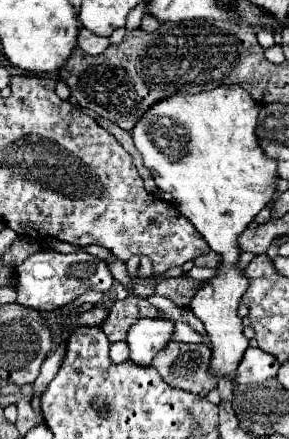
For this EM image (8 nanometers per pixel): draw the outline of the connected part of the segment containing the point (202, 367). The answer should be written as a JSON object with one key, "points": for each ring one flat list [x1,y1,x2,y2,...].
{"points":[[175,342,155,356,153,368,169,386,201,394,217,386,217,380,209,374,209,362,211,350,205,344]]}

